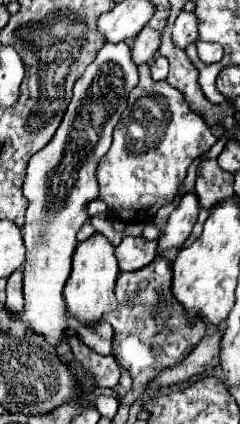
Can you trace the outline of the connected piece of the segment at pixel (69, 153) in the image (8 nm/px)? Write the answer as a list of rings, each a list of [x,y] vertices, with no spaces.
[[[125,42],[105,44],[93,64],[75,82],[71,104],[53,140],[31,156],[27,166],[27,178],[23,184],[23,194],[29,200],[23,226],[27,260],[23,264],[24,309],[21,318],[31,330],[45,334],[49,344],[59,346],[61,356],[71,356],[69,346],[63,340],[63,330],[67,330],[67,310],[61,292],[71,272],[71,256],[77,246],[75,234],[89,218],[87,204],[99,194],[95,170],[101,156],[107,154],[111,146],[113,128],[117,126],[121,112],[127,108],[127,96],[137,80],[137,66],[131,60],[129,46]]]

